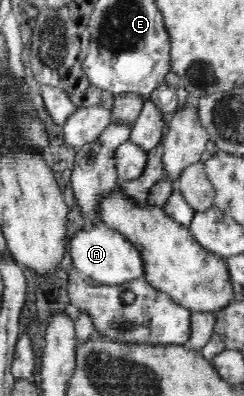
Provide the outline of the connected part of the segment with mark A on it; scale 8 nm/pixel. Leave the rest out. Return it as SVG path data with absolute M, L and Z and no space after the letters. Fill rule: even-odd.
M104 222L91 223L88 228L79 230L70 240L69 252L76 273L101 285L123 286L127 285L127 282L135 281L135 278L142 278L145 274L139 249L118 230L109 228Z

